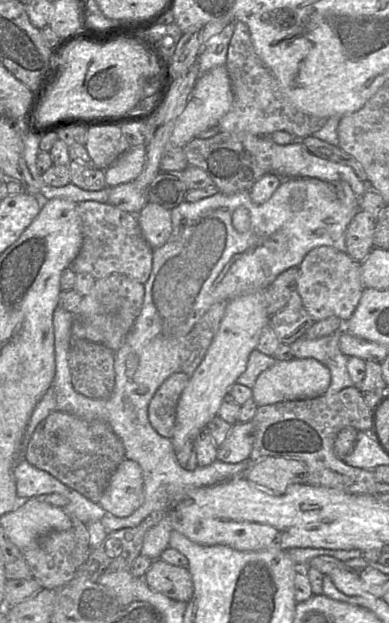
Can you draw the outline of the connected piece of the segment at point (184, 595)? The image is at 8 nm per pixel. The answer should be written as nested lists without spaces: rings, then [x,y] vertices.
[[[162,559],[153,561],[143,580],[151,590],[176,601],[188,603],[194,593],[188,568],[174,566]]]

